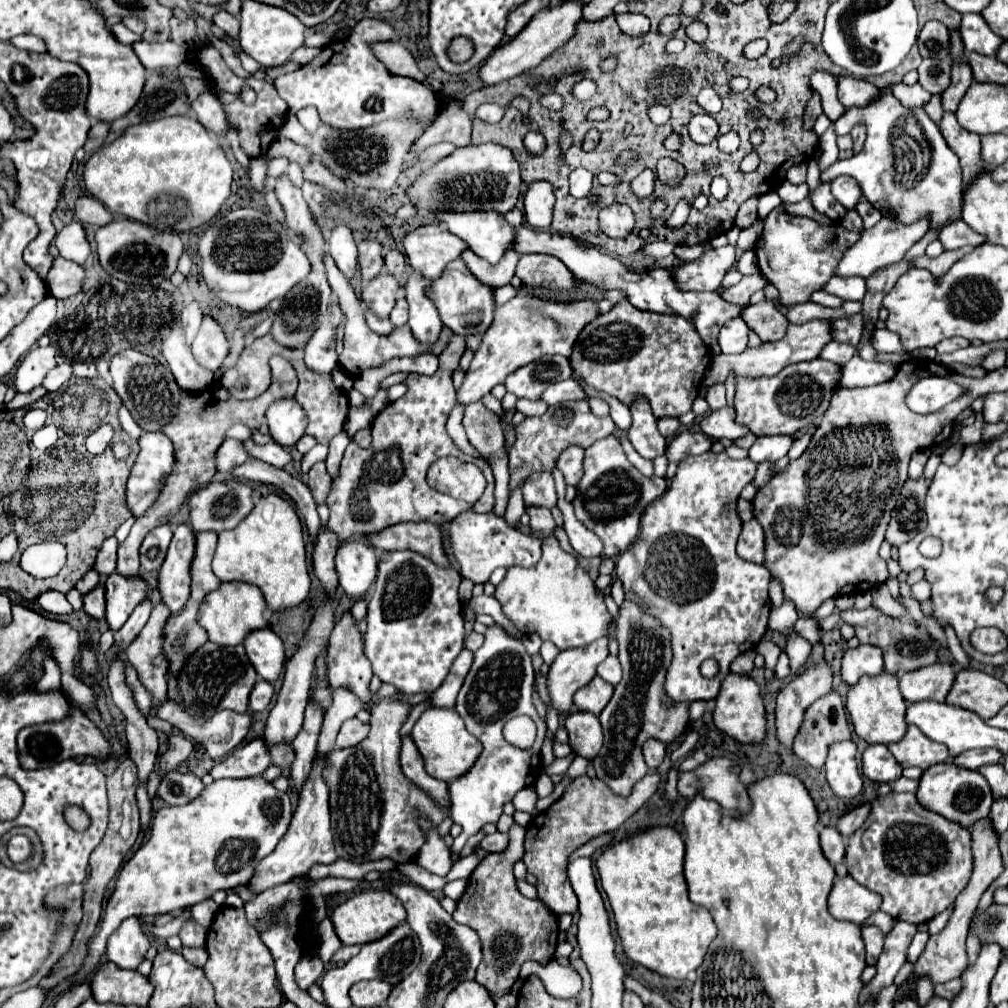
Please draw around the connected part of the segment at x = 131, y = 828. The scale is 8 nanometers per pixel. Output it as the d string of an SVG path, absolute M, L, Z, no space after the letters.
M127 757L121 761L121 765L117 767L117 771L113 775L107 777L107 795L109 795L109 827L107 827L107 833L103 837L103 841L93 849L91 853L91 859L89 859L89 865L91 865L91 877L85 881L85 899L83 899L83 921L79 925L79 931L73 939L73 945L69 949L67 955L63 955L59 959L59 963L55 965L55 971L45 977L39 987L41 989L47 989L51 991L55 985L59 985L63 979L71 977L73 973L77 973L81 967L83 967L83 961L87 957L87 943L89 939L93 937L97 925L99 925L99 919L101 919L101 903L103 903L103 895L105 895L105 889L109 885L109 881L117 875L117 869L121 867L123 863L123 857L127 855L127 851L133 847L135 839L137 839L137 833L139 833L139 807L137 807L137 799L135 799L135 789L139 787L139 775L137 775L137 769L135 769L135 763Z

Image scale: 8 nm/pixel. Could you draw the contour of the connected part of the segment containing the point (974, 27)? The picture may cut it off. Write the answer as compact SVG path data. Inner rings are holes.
M965 13L959 33L965 43L965 51L973 51L981 55L995 55L997 47L1003 43L1003 39L999 39L989 29L989 25L979 13Z

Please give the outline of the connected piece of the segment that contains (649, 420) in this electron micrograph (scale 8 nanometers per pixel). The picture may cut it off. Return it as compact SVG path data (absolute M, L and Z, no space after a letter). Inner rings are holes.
M645 399L635 401L631 407L633 425L629 429L629 441L637 449L637 453L645 459L655 459L663 455L663 449L667 447L665 439L657 431L657 417L651 413L651 407Z

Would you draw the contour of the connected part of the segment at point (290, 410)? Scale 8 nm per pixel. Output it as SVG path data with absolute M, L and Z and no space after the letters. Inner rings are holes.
M281 399L269 407L267 423L271 437L279 445L293 447L305 435L307 415L299 405L295 405L295 399Z

